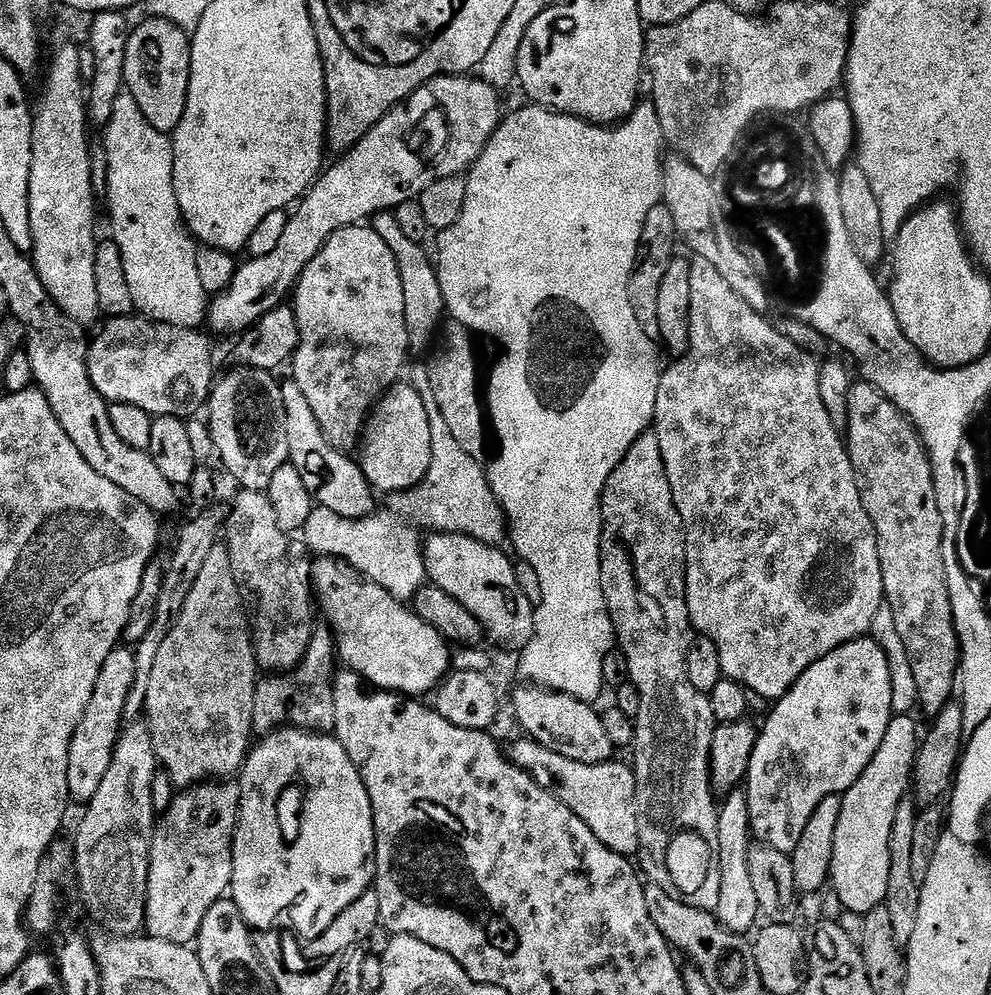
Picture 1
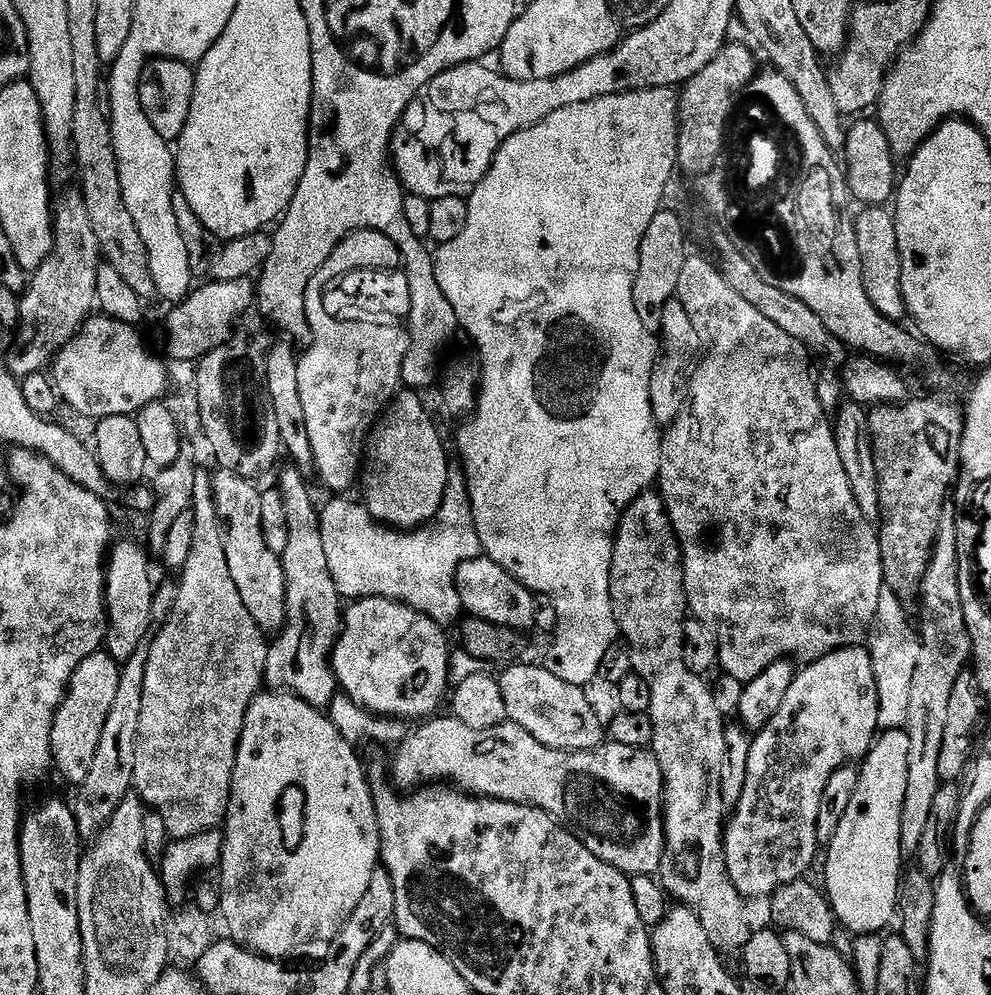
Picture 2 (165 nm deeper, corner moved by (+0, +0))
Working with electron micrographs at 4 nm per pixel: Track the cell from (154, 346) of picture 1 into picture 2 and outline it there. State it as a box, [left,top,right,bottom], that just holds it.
[50,314,169,422]

